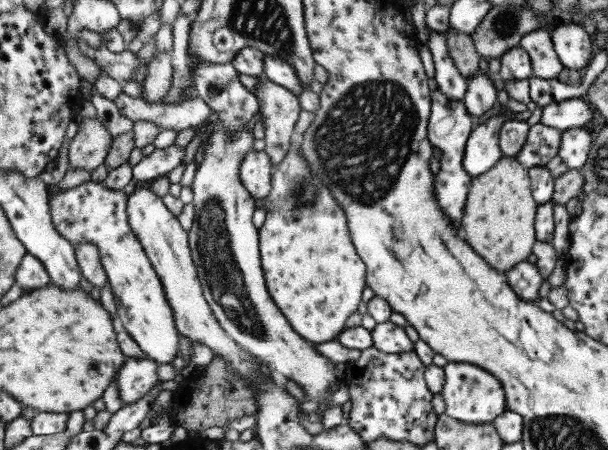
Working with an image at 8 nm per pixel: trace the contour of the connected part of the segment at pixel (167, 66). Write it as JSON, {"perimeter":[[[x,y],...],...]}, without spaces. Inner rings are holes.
{"perimeter":[[[160,52],[148,64],[147,75],[142,83],[142,97],[148,102],[164,103],[164,98],[174,84],[173,59],[170,52]]]}

